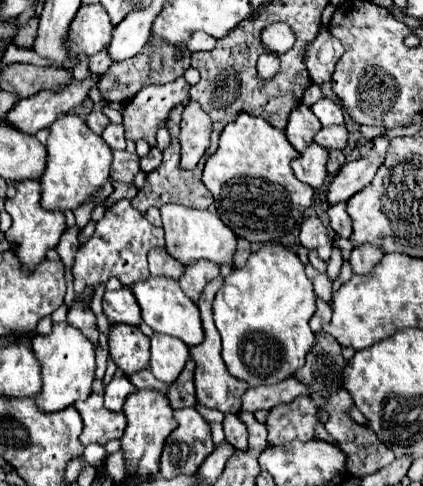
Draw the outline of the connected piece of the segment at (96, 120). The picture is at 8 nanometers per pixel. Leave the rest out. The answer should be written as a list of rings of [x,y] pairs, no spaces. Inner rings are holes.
[[[93,110],[93,112],[87,116],[87,126],[89,126],[95,134],[101,134],[107,124],[109,124],[109,118],[107,118],[103,112],[99,112],[99,110]]]

